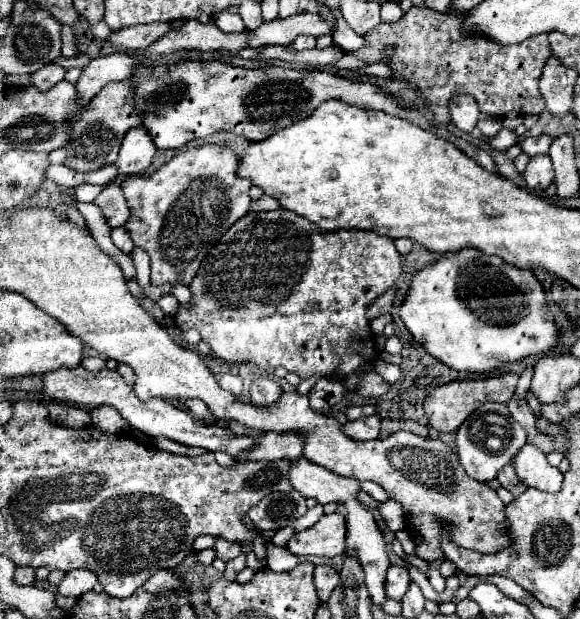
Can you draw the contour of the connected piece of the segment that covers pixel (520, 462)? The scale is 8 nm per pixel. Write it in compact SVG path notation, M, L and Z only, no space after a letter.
M526 444L516 456L514 456L514 470L518 478L530 486L544 492L558 492L562 486L562 472L548 464L546 454L534 446Z

